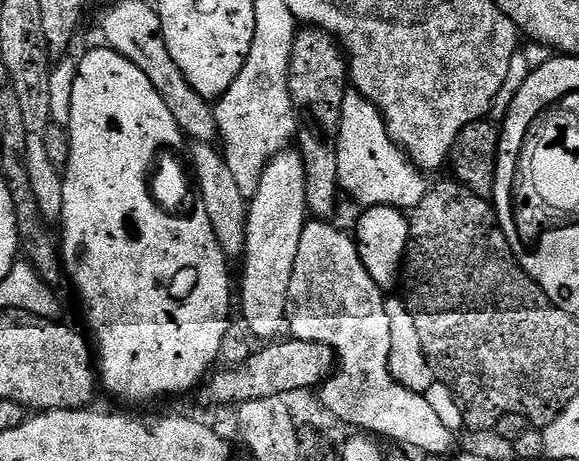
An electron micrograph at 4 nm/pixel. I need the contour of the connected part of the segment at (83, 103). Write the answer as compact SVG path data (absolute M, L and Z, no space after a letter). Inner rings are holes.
M100 47L101 49L93 49L85 58L80 58L77 61L77 74L75 75L74 91L71 94L71 119L67 126L69 131L69 138L71 139L71 159L68 165L63 170L65 182L63 183L63 211L61 212L61 219L59 222L59 252L63 258L63 269L73 280L73 285L77 288L77 297L81 300L81 305L85 308L85 321L89 324L89 329L93 332L91 336L92 344L95 346L95 361L99 366L99 381L105 389L113 397L118 397L121 401L130 401L133 405L141 405L144 401L153 401L156 397L173 397L176 393L185 393L188 389L196 390L198 386L206 380L207 374L218 364L217 356L220 351L220 344L223 343L224 333L231 327L229 321L229 265L225 252L219 247L219 243L215 239L215 231L211 231L211 219L207 219L207 215L203 211L193 211L188 215L178 215L176 219L169 220L161 216L157 209L154 209L153 204L150 204L149 196L145 192L145 171L155 169L157 165L157 153L161 147L179 147L179 145L186 145L187 138L182 133L179 123L175 123L175 115L171 115L171 111L167 107L167 103L163 103L163 95L159 95L159 91L155 91L155 87L151 87L151 79L147 79L147 75L143 75L143 71L139 71L139 67L135 67L135 63L131 63L123 55L119 55L113 49L108 47Z

